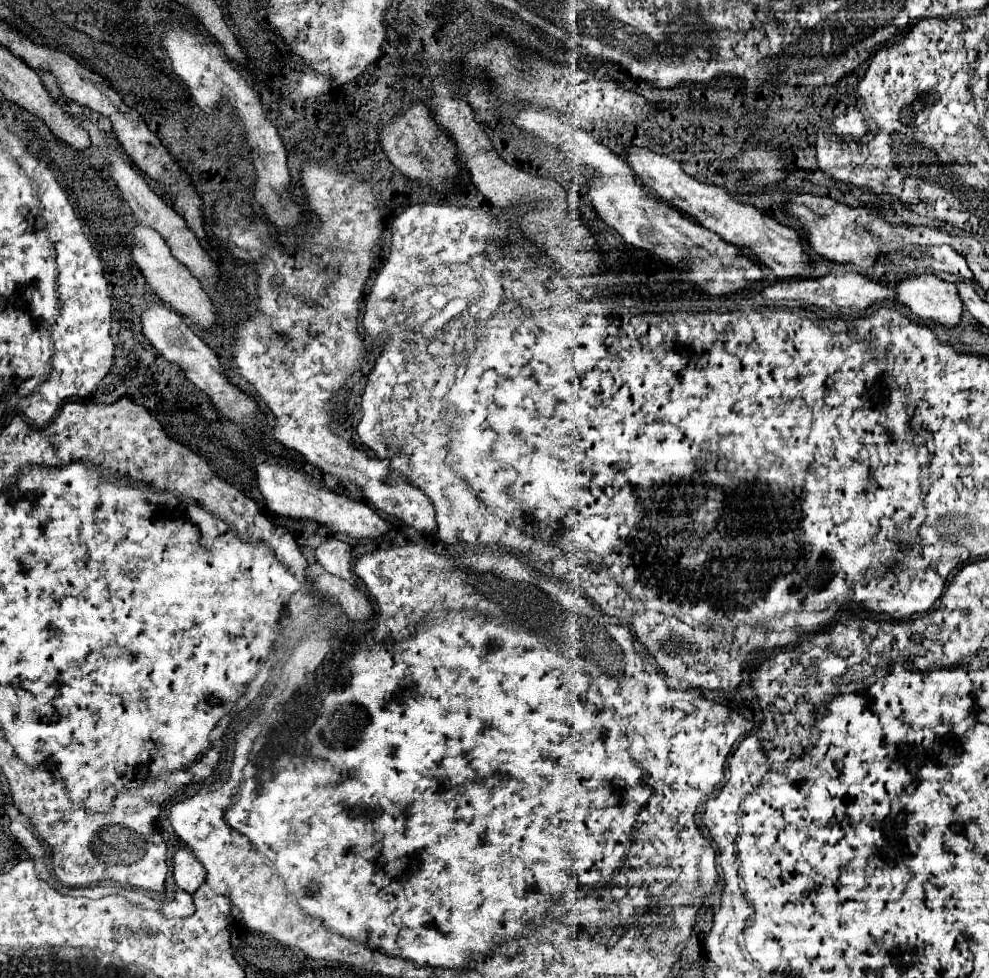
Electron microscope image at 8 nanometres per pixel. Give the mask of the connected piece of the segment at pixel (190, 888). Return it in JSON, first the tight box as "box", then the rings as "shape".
{"box":[174,847,206,893],"shape":[[[186,847],[174,855],[174,881],[186,893],[194,893],[206,881],[206,869]]]}

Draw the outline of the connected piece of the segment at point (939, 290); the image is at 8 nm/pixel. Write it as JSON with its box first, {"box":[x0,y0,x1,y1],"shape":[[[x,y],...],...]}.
{"box":[896,273,964,329],"shape":[[[904,273],[902,279],[896,281],[896,295],[898,295],[900,303],[910,307],[922,319],[932,319],[936,323],[942,323],[948,329],[958,325],[958,321],[960,321],[964,305],[958,297],[956,283],[946,283],[932,273]]]}

